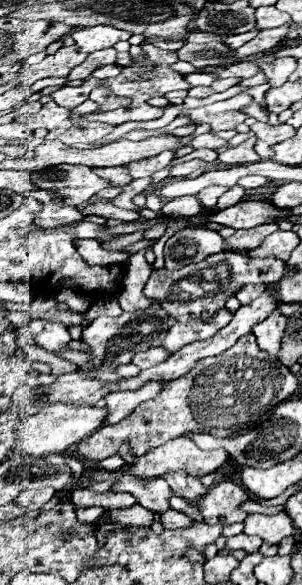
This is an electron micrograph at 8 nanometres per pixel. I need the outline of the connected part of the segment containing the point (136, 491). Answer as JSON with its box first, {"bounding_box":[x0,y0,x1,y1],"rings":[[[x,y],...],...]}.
{"bounding_box":[113,472,173,514],"rings":[[[121,472],[121,478],[115,482],[113,490],[123,490],[123,492],[133,494],[141,506],[145,506],[147,510],[157,512],[157,514],[163,514],[165,510],[171,508],[169,498],[173,496],[173,492],[171,492],[169,484],[161,478],[141,480],[141,478]]]}

